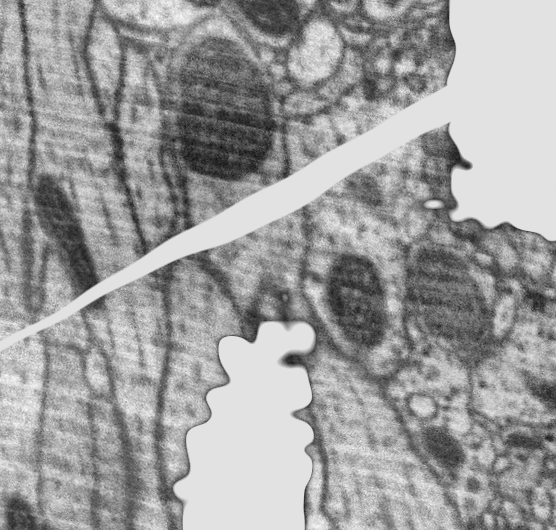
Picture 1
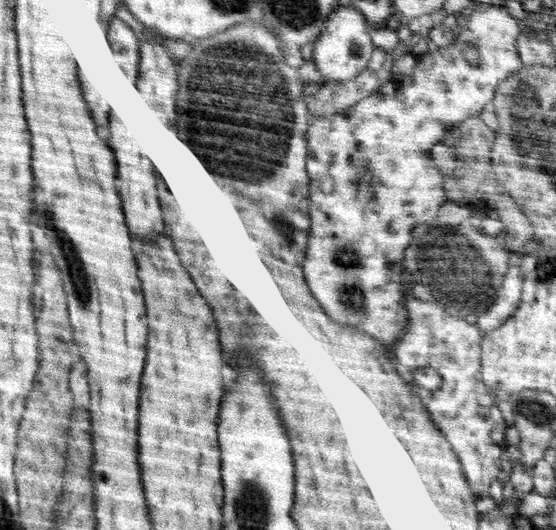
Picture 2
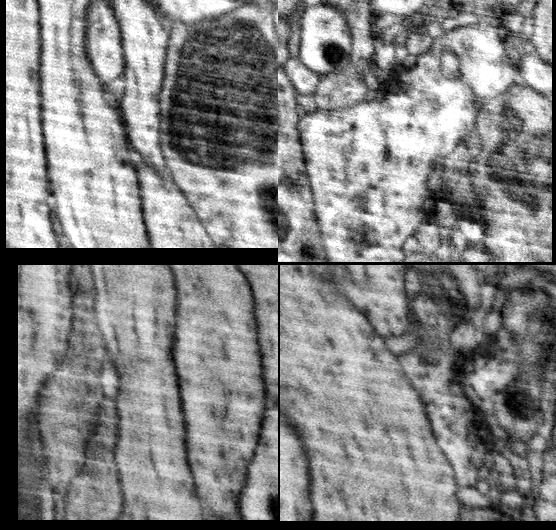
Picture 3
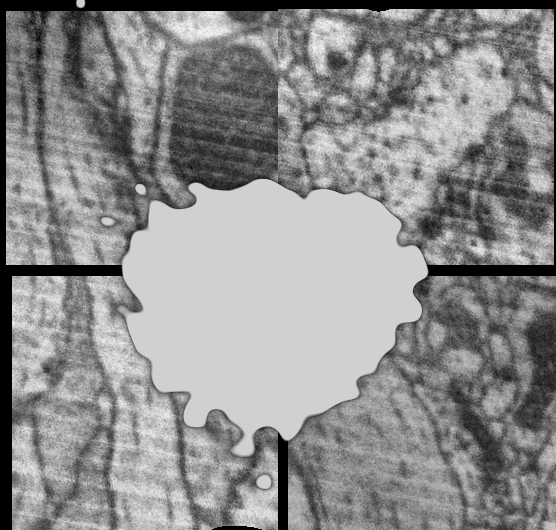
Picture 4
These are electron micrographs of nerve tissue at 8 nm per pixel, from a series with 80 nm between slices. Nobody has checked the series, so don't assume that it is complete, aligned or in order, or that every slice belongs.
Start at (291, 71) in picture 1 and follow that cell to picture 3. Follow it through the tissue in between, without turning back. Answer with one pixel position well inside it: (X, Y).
(326, 48)

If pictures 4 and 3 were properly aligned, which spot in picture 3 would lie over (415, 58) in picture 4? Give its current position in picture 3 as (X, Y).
(414, 46)

